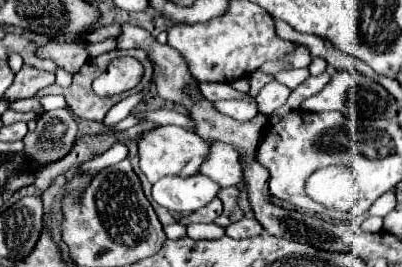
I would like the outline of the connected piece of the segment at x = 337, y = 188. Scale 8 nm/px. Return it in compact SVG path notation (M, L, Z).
M326 167L314 171L306 179L306 193L326 209L334 211L350 211L356 205L356 197L352 195L352 189L356 185L356 179L348 167Z

